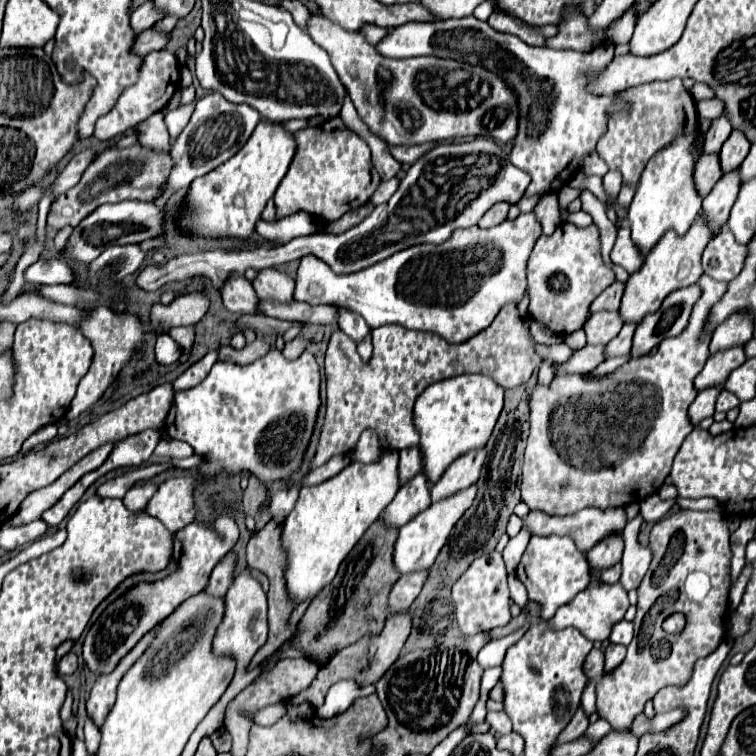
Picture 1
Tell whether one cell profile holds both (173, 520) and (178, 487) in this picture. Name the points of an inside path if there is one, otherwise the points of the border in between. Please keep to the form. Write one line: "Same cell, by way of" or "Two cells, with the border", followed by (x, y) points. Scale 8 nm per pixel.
Same cell, by way of (178, 509)

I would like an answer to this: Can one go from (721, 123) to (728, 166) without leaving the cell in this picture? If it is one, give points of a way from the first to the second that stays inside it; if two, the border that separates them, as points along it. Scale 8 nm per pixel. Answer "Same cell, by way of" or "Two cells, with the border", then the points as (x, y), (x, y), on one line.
Two cells, with the border (718, 155), (719, 152), (721, 152), (721, 148), (723, 147), (725, 140), (729, 138), (733, 130)

